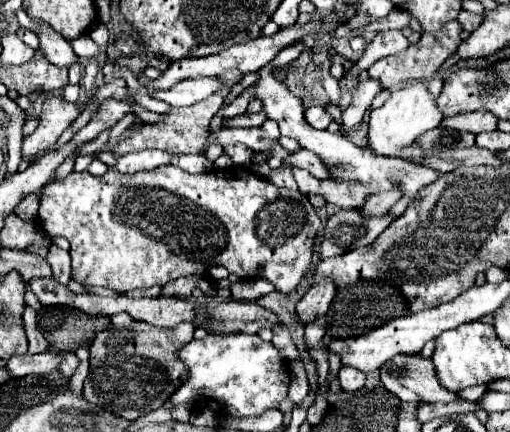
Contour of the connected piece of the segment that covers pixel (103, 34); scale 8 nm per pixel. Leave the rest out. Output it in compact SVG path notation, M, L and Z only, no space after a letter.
M99 23L99 25L89 33L89 37L91 37L99 47L105 47L105 45L107 45L107 37L109 37L109 33L107 33L105 25Z

